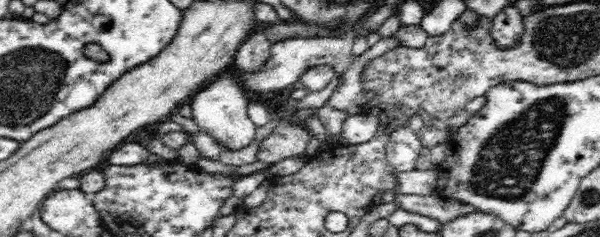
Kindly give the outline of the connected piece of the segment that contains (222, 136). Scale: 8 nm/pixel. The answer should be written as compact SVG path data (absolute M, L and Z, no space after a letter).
M235 69L222 72L192 95L189 104L191 118L199 129L210 134L212 139L226 144L232 151L242 149L256 139L256 126L247 112L250 97L240 80Z

